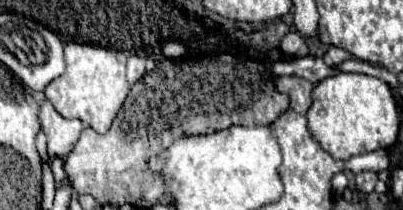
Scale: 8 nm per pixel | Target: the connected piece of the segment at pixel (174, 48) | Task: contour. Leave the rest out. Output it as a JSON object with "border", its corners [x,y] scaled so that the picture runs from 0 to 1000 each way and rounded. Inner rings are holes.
{"border":[[[417,195],[417,205],[402,214],[402,252],[407,252],[412,271],[447,271],[447,262],[462,252],[462,224],[457,224],[452,205],[427,205],[427,195]]]}

